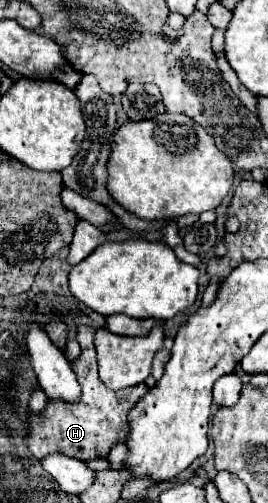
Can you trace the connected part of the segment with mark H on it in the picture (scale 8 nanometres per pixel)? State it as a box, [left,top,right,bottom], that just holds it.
[28,326,136,460]

